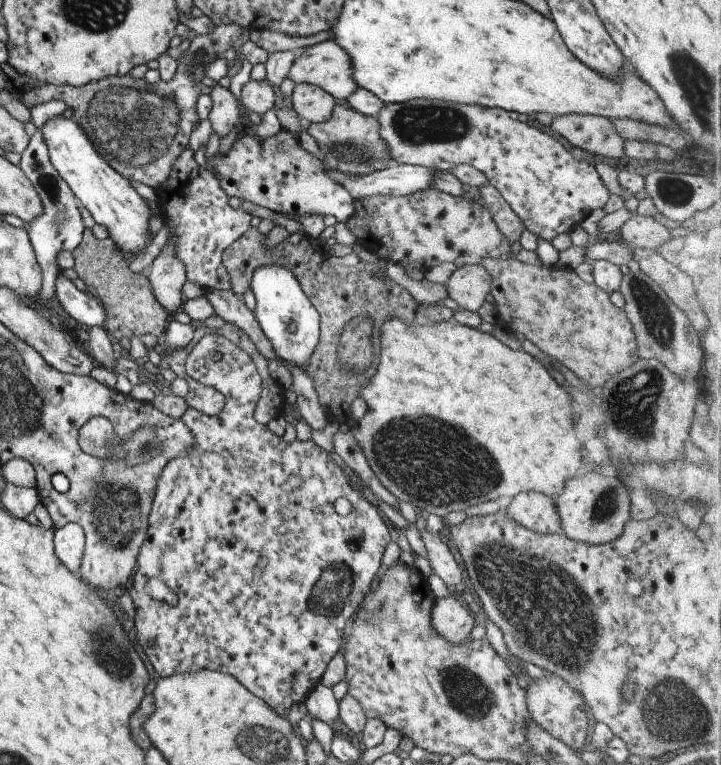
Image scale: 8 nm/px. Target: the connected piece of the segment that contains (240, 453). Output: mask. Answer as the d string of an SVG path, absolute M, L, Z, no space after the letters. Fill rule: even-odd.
M207 333L187 354L185 359L185 374L199 384L215 388L221 392L225 398L223 408L215 416L205 415L188 408L181 416L180 420L187 426L190 434L193 434L195 444L185 456L177 456L169 460L161 474L157 477L154 495L147 518L147 532L145 540L139 547L139 552L135 557L136 569L129 580L127 594L135 606L135 616L133 624L135 626L135 636L137 644L141 646L145 656L151 663L155 674L160 678L169 678L171 674L187 674L198 670L210 670L223 672L235 678L245 690L249 690L253 696L261 698L269 708L273 708L279 716L285 717L290 706L299 702L304 702L306 696L311 693L313 687L320 682L321 675L327 663L337 654L343 636L346 633L346 621L356 612L363 600L363 596L370 589L370 582L378 572L380 560L389 544L389 530L377 509L363 497L363 493L358 492L347 482L347 476L343 470L323 452L313 441L299 441L297 438L293 442L283 442L282 433L287 430L287 422L284 415L279 414L270 420L265 426L255 422L254 408L260 395L261 378L249 355L241 350L236 344L227 340L219 333ZM289 476L299 478L299 486L291 488L287 482ZM337 498L345 498L351 505L348 514L337 514L333 509L333 502ZM149 578L159 578L165 582L165 586L173 592L177 599L175 606L169 606L167 602L157 602L151 600L145 592L145 582Z

